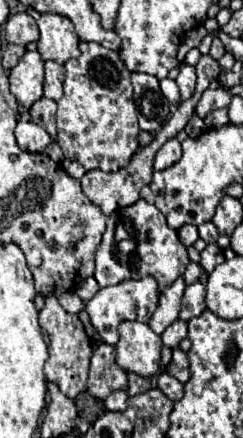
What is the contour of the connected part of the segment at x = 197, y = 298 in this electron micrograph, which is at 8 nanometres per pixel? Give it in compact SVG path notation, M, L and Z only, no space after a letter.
M196 282L192 286L186 286L182 296L182 308L180 308L180 320L188 322L190 318L200 316L206 310L206 288L204 284Z

